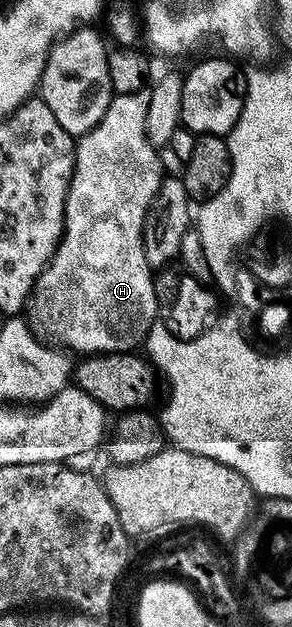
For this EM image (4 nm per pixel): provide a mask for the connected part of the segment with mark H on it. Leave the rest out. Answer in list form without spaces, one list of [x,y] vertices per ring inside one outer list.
[[[143,90],[115,95],[110,101],[104,118],[88,134],[77,137],[74,149],[74,173],[70,176],[70,189],[66,195],[66,225],[62,227],[62,241],[58,243],[58,249],[50,259],[46,269],[38,275],[38,281],[30,292],[30,299],[26,302],[24,319],[30,325],[31,330],[39,340],[55,347],[61,347],[69,351],[80,352],[79,355],[108,354],[112,352],[129,352],[137,349],[146,337],[150,335],[150,329],[155,327],[158,316],[158,292],[154,289],[154,276],[148,258],[144,254],[144,242],[142,231],[146,228],[146,215],[160,190],[164,179],[162,172],[162,160],[158,157],[159,149],[151,144],[146,137],[146,119],[148,118],[149,91]]]

